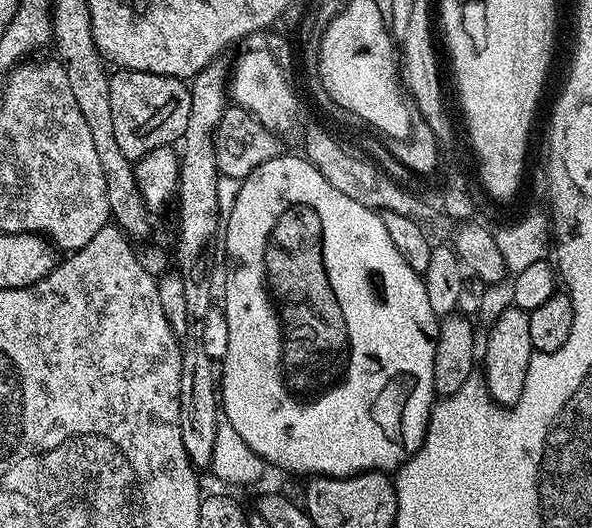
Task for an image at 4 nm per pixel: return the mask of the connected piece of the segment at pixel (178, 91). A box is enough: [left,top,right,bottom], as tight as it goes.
[109,69,191,161]

